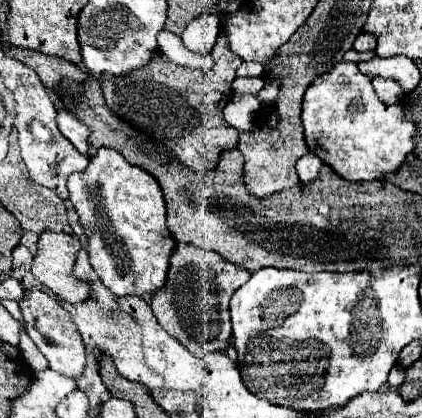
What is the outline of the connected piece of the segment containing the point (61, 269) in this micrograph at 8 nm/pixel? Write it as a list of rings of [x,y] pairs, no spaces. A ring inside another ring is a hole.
[[[43,231],[43,235],[37,241],[37,253],[31,263],[31,273],[33,277],[51,289],[59,299],[67,303],[79,303],[87,299],[87,283],[79,283],[79,279],[73,277],[73,265],[75,265],[75,255],[81,249],[81,243],[75,235],[71,233],[51,233]]]

